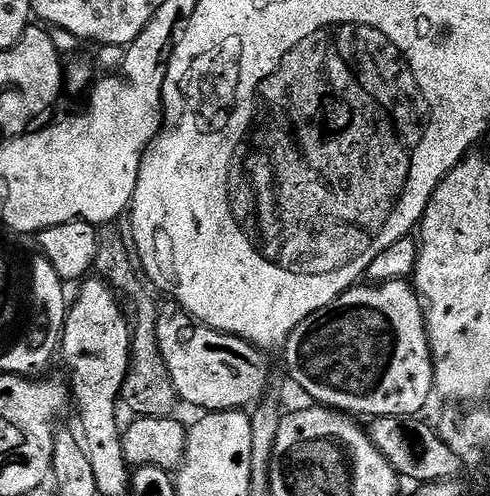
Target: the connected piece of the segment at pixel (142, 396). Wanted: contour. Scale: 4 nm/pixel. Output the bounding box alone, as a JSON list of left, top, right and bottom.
[94,225,179,418]

